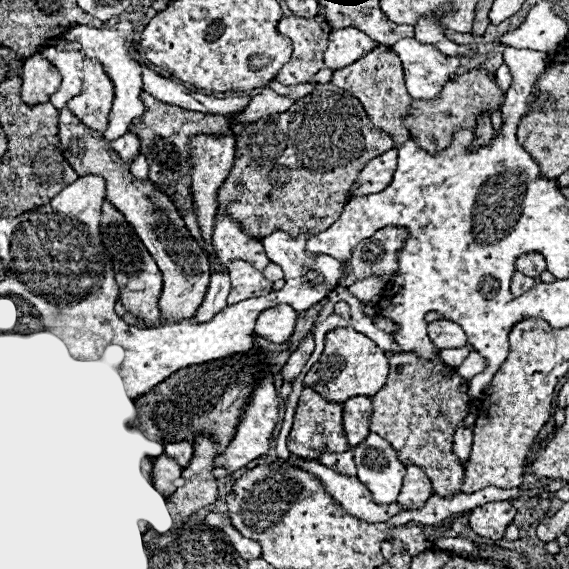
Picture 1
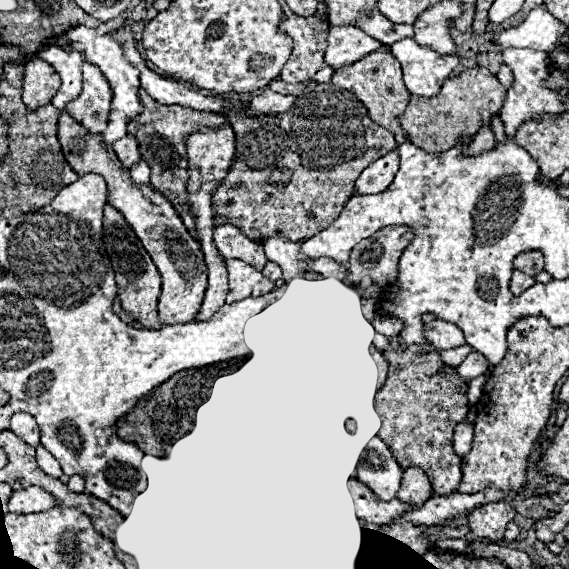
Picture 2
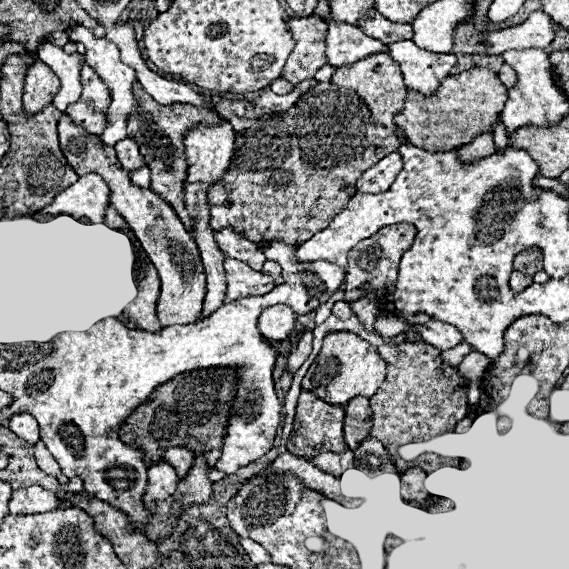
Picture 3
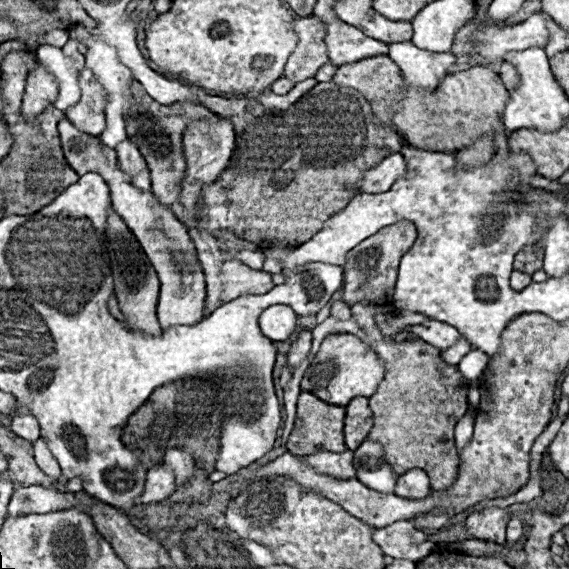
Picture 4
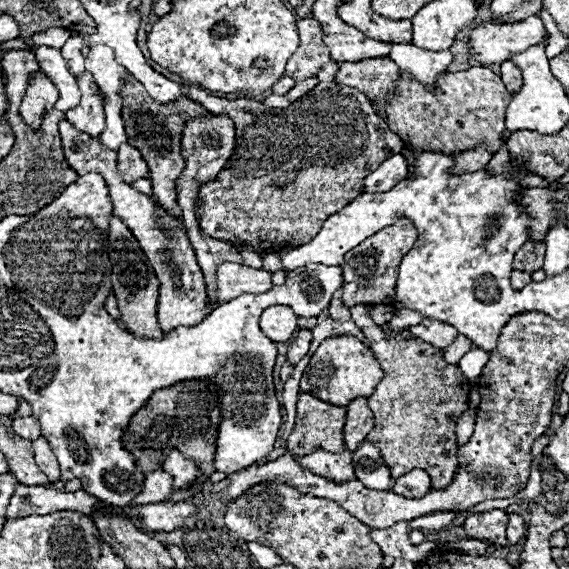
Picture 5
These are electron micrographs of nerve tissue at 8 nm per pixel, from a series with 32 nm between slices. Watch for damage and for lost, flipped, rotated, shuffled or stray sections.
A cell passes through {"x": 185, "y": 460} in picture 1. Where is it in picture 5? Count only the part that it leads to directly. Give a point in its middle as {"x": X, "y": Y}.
{"x": 185, "y": 473}

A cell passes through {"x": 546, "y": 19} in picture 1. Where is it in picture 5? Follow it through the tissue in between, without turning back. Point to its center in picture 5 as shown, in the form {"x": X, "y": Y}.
{"x": 492, "y": 43}

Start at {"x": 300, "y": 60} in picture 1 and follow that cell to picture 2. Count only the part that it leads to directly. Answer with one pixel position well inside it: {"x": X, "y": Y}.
{"x": 310, "y": 34}

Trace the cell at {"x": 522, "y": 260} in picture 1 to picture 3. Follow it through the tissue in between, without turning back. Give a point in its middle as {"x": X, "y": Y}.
{"x": 529, "y": 262}

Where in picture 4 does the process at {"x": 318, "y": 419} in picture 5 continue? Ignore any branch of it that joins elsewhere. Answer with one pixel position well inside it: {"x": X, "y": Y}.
{"x": 319, "y": 427}

